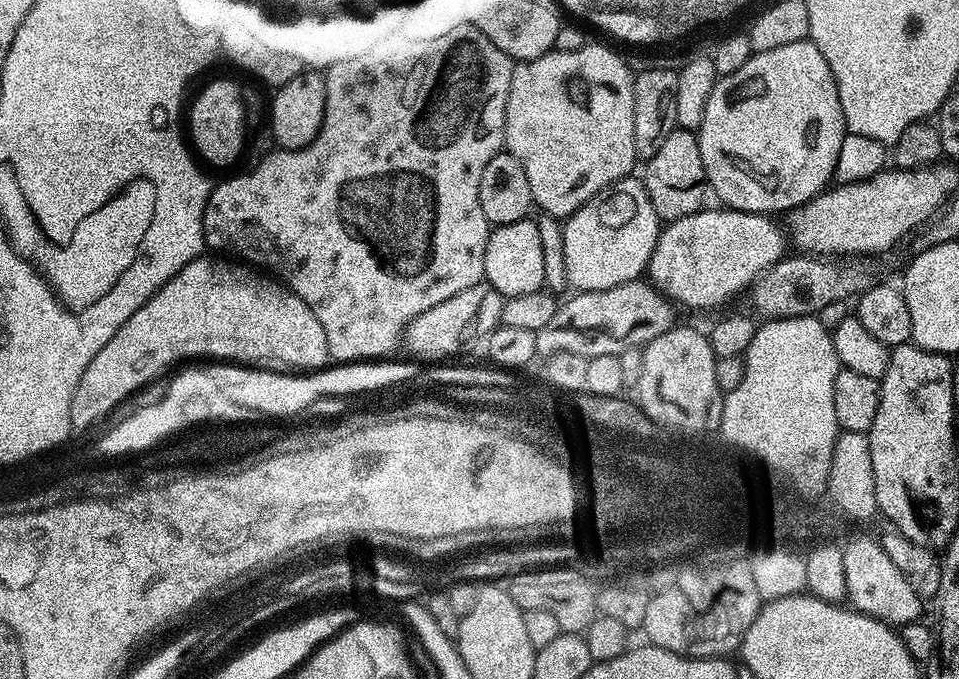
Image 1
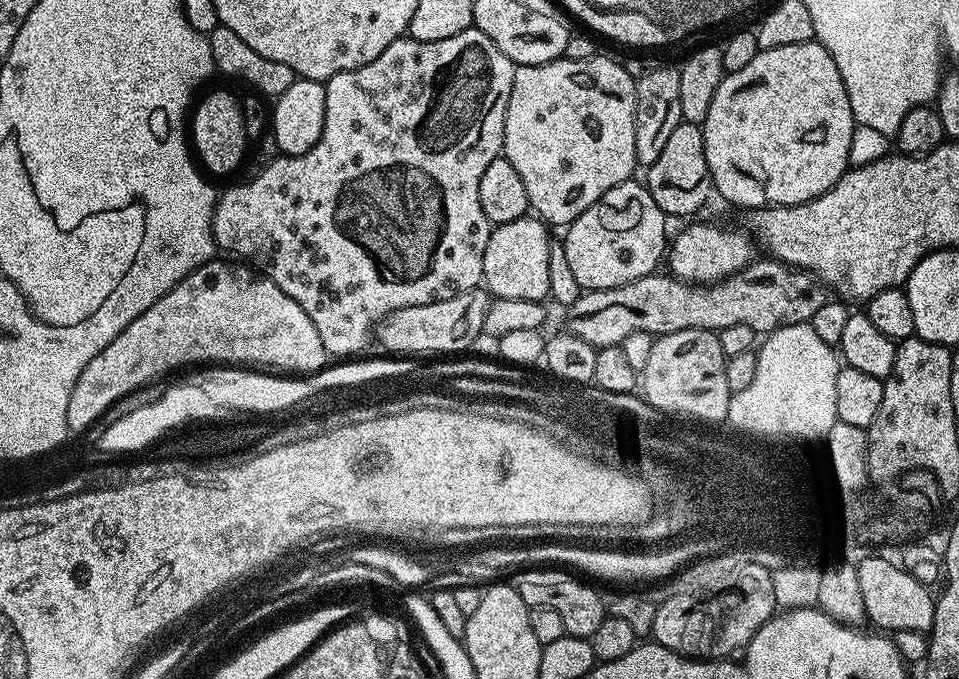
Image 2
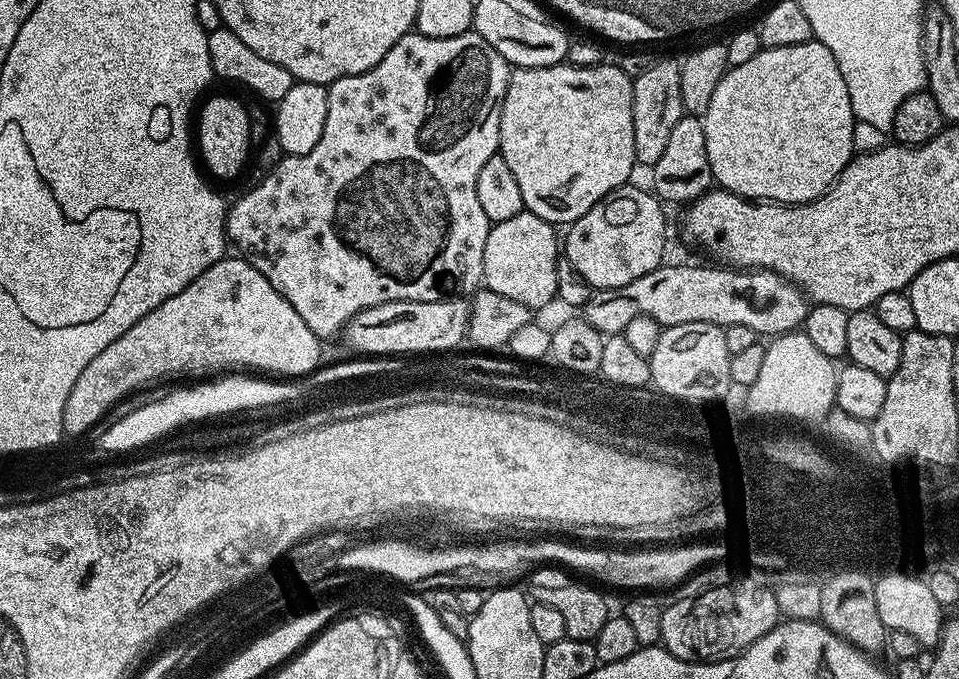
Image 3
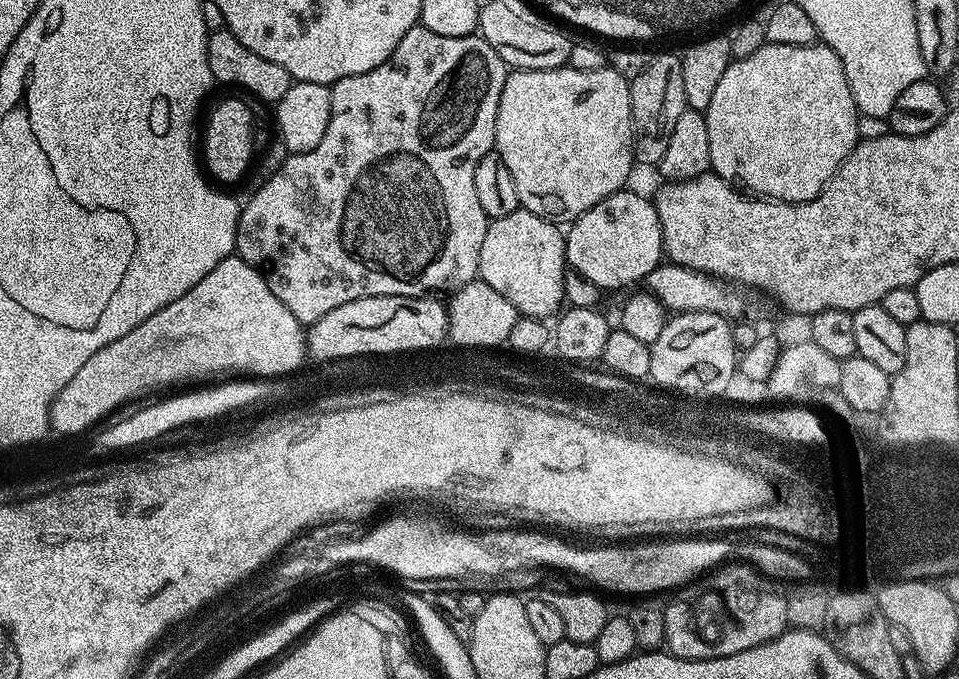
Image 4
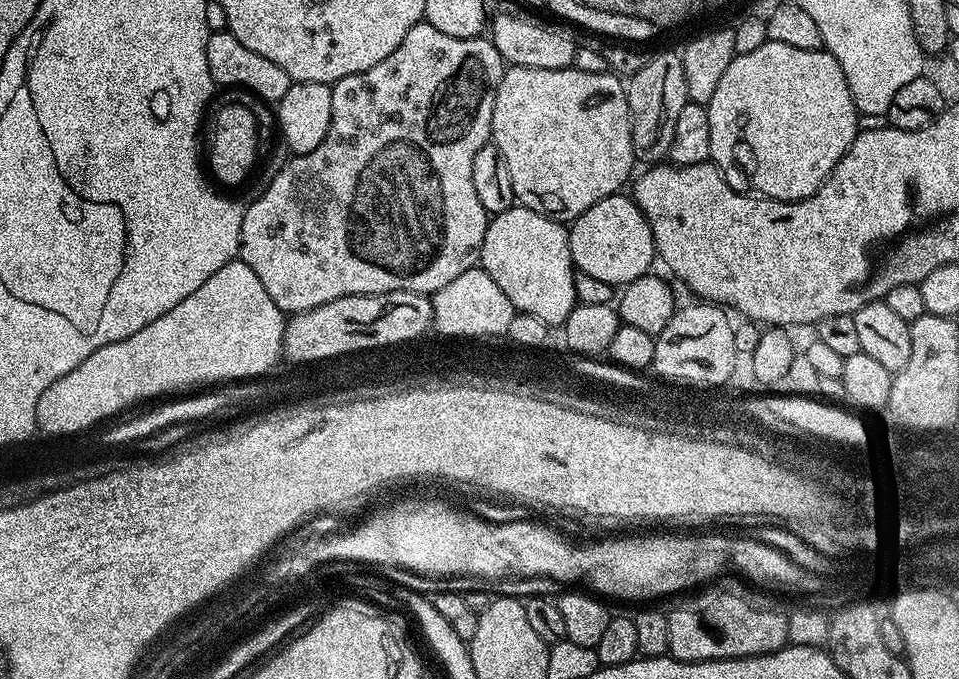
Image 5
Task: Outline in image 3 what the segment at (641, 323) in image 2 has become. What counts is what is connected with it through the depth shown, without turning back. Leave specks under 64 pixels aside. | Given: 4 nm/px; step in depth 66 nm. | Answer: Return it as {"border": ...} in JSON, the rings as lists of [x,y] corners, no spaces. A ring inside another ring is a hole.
{"border":[[[661,263],[659,268],[626,282],[626,286],[593,291],[582,309],[582,318],[601,334],[620,334],[634,318],[649,316],[661,329],[682,322],[710,322],[720,328],[750,326],[757,337],[775,338],[803,325],[810,301],[803,288],[765,268],[737,270],[727,266],[699,268],[696,264]]]}

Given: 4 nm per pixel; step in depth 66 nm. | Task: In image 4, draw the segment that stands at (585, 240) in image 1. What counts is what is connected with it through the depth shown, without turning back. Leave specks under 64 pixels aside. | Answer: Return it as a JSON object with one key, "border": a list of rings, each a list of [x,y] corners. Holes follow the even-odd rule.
{"border":[[[621,190],[610,194],[598,202],[586,214],[571,221],[564,241],[564,255],[571,271],[594,282],[602,290],[608,288],[628,288],[631,284],[647,281],[648,275],[662,263],[664,256],[664,239],[662,226],[658,222],[658,210],[651,199],[639,196],[636,192]]]}

